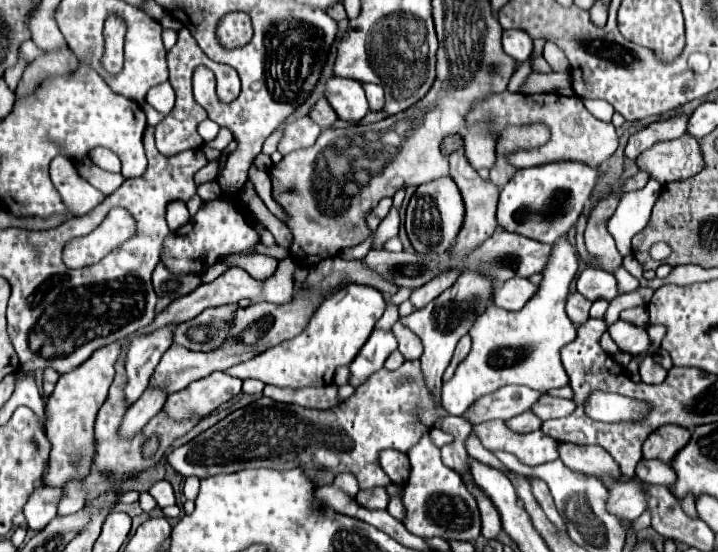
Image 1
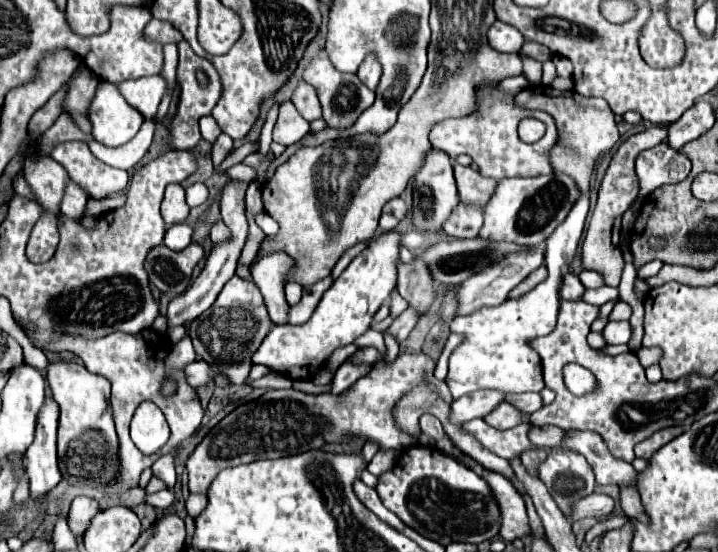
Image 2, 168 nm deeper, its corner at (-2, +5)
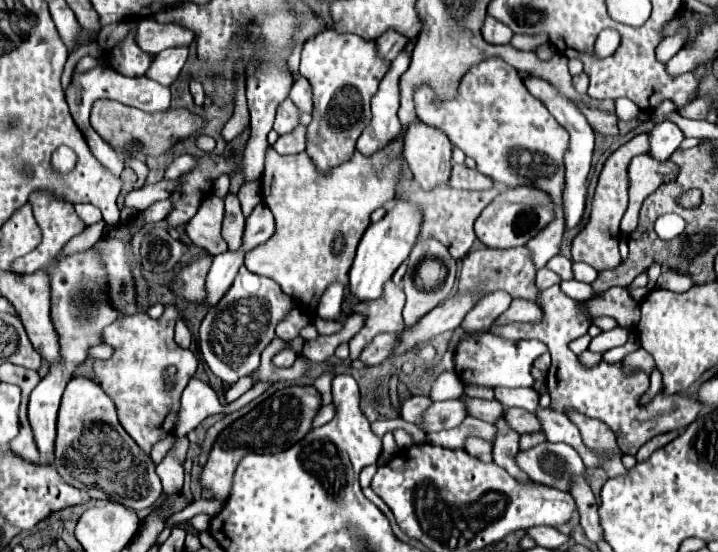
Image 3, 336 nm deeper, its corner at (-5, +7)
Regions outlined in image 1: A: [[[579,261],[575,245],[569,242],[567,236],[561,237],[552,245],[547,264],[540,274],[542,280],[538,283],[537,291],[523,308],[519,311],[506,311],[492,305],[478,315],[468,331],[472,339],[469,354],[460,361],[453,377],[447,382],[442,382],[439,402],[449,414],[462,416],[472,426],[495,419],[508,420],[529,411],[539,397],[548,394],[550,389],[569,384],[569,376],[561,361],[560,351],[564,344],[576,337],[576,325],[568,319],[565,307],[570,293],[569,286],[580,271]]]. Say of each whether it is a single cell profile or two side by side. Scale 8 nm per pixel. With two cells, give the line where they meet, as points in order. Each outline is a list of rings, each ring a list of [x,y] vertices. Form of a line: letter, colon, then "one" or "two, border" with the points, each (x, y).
A: two, border (542, 393), (528, 386), (506, 384), (479, 396), (462, 415)

